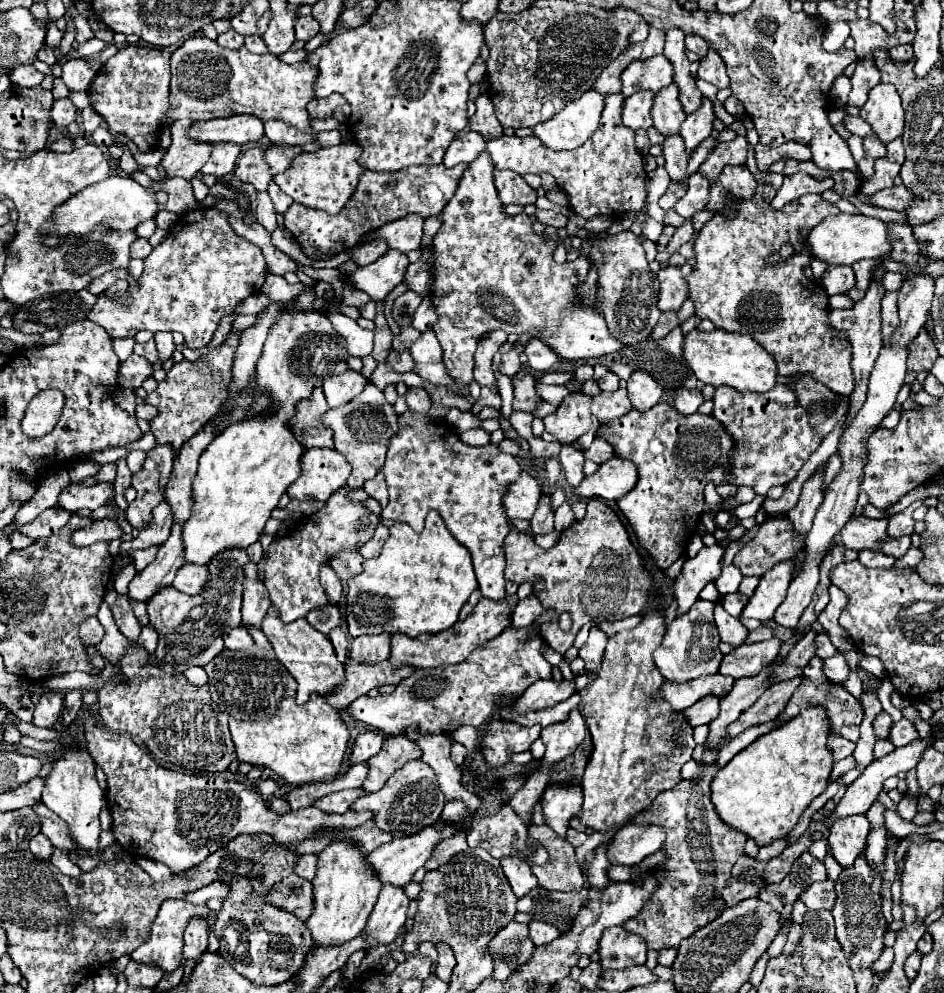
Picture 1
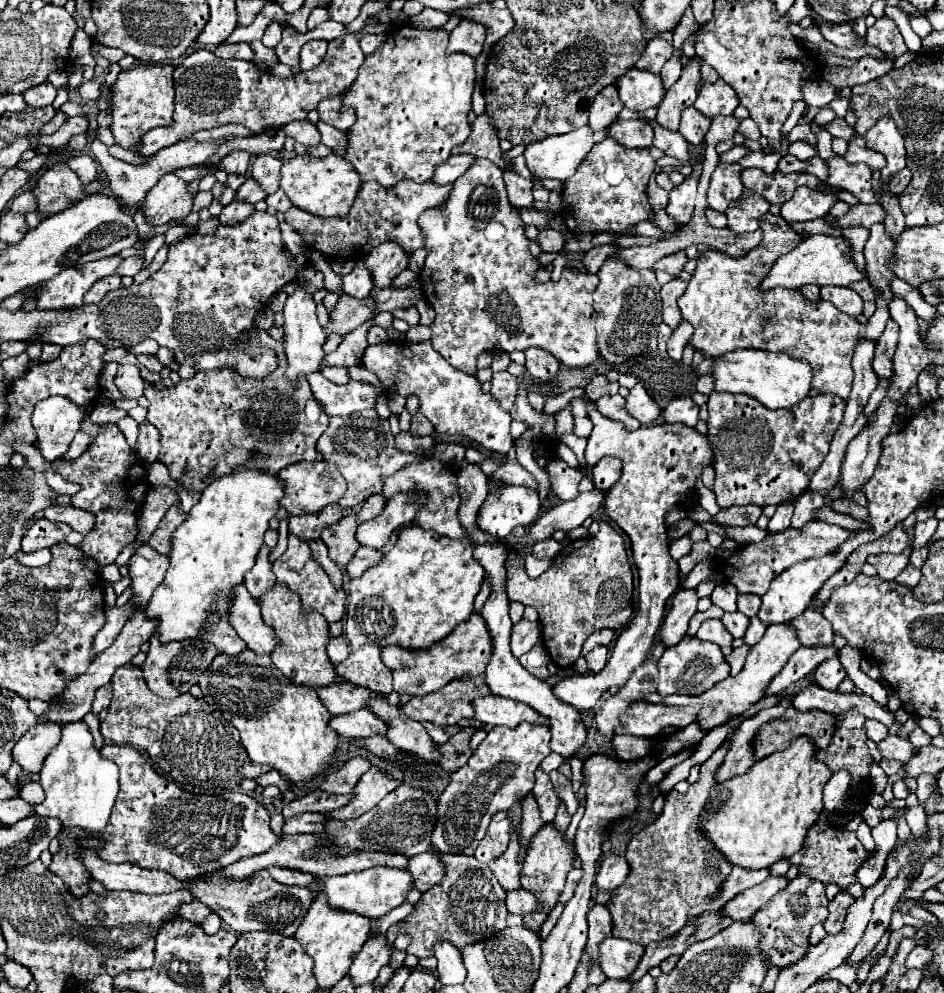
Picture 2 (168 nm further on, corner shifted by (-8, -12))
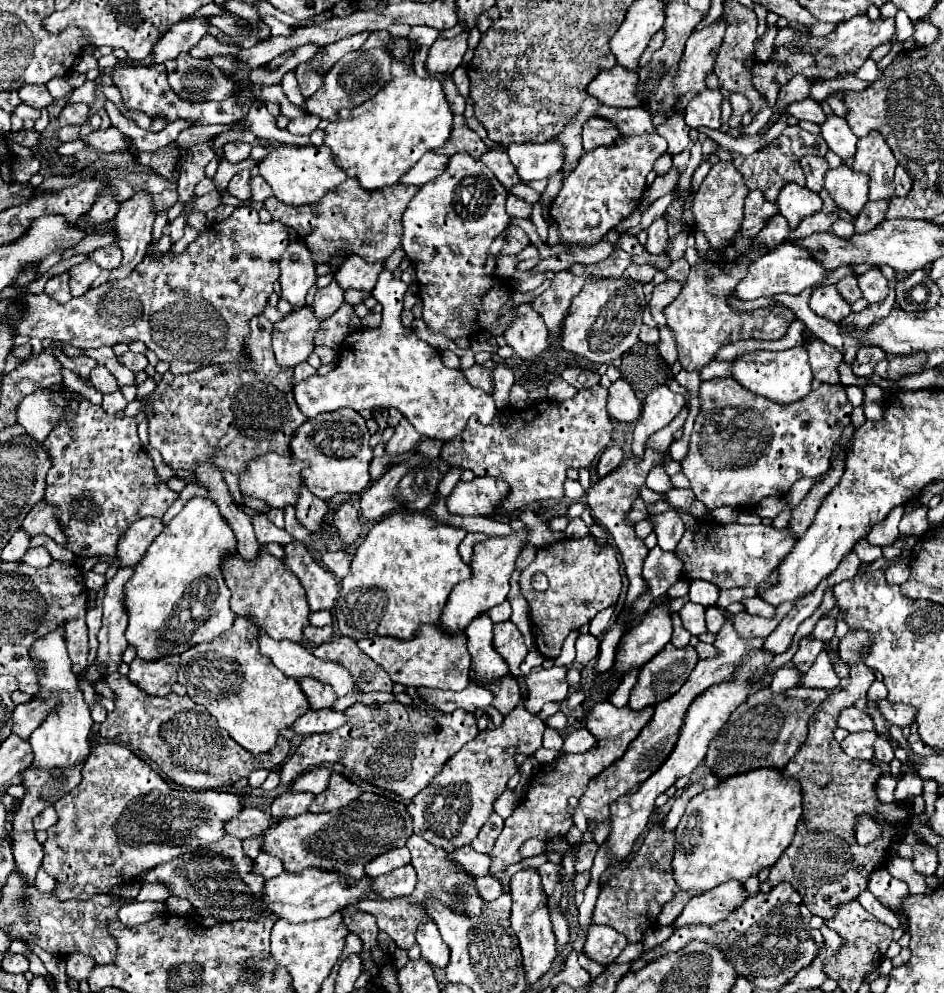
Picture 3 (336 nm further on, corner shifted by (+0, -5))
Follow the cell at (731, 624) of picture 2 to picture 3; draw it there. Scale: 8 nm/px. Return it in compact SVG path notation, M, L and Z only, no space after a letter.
M709 607L705 611L705 617L707 617L707 631L711 631L711 633L717 633L723 627L723 623L725 623L725 617L713 607Z

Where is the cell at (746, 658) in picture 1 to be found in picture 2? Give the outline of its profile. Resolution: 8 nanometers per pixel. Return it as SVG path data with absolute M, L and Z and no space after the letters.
M801 646L785 664L785 668L773 678L765 690L765 696L783 694L791 684L811 674L823 660L829 660L839 654L839 648L833 646Z

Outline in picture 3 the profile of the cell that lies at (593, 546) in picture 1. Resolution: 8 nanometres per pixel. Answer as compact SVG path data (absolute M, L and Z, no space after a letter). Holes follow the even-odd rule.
M593 535L581 539L559 539L557 543L539 549L533 563L523 569L521 579L521 595L529 603L531 617L531 633L535 639L535 647L543 657L555 659L561 653L565 637L589 623L599 611L607 609L619 599L621 593L621 573L619 561L613 545L599 545ZM535 573L545 573L549 579L549 589L539 593L531 587L531 579Z

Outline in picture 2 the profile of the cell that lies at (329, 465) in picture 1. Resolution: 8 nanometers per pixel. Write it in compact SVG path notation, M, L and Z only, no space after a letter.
M325 460L297 462L293 466L285 466L283 470L277 472L277 478L281 478L285 482L285 494L281 498L281 506L287 508L287 512L291 516L319 512L323 506L337 502L341 498L341 494L345 494L345 488L347 488L337 466L331 466Z

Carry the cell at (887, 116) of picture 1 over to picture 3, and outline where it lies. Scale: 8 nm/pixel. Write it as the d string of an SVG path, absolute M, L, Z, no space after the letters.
M871 131L857 143L853 169L869 175L869 199L891 199L895 193L893 171L897 161L889 149L885 137L879 131Z

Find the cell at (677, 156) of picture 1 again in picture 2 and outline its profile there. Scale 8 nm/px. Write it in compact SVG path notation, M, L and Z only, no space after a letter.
M651 122L653 126L653 146L661 148L667 156L673 156L677 160L681 160L683 164L689 162L689 152L687 152L687 142L681 134L677 132L669 132L663 126L657 126L657 122Z

